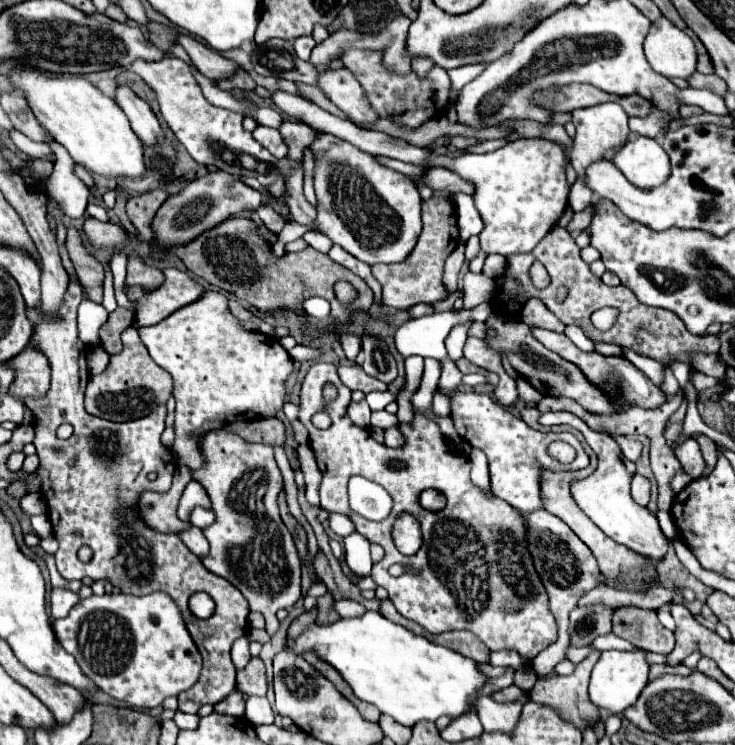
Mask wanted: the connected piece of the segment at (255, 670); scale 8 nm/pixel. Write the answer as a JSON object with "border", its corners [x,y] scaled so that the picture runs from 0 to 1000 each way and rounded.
{"border":[[[341,883],[339,891],[322,902],[322,926],[328,926],[336,934],[361,934],[363,915],[355,883]]]}

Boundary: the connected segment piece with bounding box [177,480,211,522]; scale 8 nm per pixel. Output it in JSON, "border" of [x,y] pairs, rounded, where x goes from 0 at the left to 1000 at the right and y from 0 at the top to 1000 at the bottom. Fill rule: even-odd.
{"border":[[[260,644],[260,647],[254,650],[254,655],[249,658],[246,671],[244,671],[241,693],[244,693],[249,701],[254,701],[257,693],[260,693],[260,687],[263,687],[263,682],[268,682],[268,679],[284,685],[284,682],[287,682],[287,674],[284,674],[284,666],[279,663],[279,655],[276,655],[268,644]]]}

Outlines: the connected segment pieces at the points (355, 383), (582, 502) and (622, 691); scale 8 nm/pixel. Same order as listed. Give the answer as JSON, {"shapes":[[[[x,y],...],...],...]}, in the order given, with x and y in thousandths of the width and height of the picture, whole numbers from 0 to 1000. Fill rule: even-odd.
{"shapes":[[[[478,489],[478,491],[461,491],[461,507],[475,523],[491,523],[491,526],[505,526],[505,523],[527,523],[524,513],[516,513],[513,507],[497,502],[491,491]]],[[[761,550],[761,553],[741,553],[736,556],[736,569],[741,572],[750,572],[750,569],[774,569],[780,574],[785,574],[796,591],[801,593],[801,599],[810,604],[812,615],[815,615],[815,626],[812,631],[807,634],[807,639],[801,639],[799,644],[785,644],[785,647],[777,647],[777,663],[782,668],[782,674],[788,677],[788,682],[829,719],[834,722],[837,728],[859,736],[861,741],[888,752],[888,754],[899,754],[902,746],[907,744],[907,736],[910,736],[910,725],[907,719],[899,714],[897,709],[897,698],[891,690],[886,690],[878,679],[869,679],[859,660],[856,660],[856,644],[864,634],[864,623],[856,620],[842,596],[826,585],[826,583],[818,583],[818,580],[810,580],[804,577],[793,564],[788,564],[782,556],[777,553],[769,553],[769,550]]],[[[818,875],[815,889],[810,891],[801,913],[801,940],[812,950],[823,950],[831,958],[845,958],[850,950],[861,948],[867,942],[872,926],[880,918],[883,891],[878,889],[878,881],[872,875]]]]}

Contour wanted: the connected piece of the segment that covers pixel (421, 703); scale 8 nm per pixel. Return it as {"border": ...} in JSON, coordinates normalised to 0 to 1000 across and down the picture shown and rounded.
{"border":[[[497,821],[488,830],[464,830],[448,840],[426,838],[404,856],[399,872],[404,878],[429,872],[434,883],[439,883],[467,905],[486,937],[510,945],[521,958],[529,958],[548,974],[562,974],[571,966],[593,969],[600,961],[611,961],[614,966],[619,966],[630,958],[644,956],[649,940],[657,934],[657,923],[665,915],[665,907],[652,899],[652,889],[608,867],[589,864],[581,856],[567,854],[559,846],[521,830],[516,821]]]}

